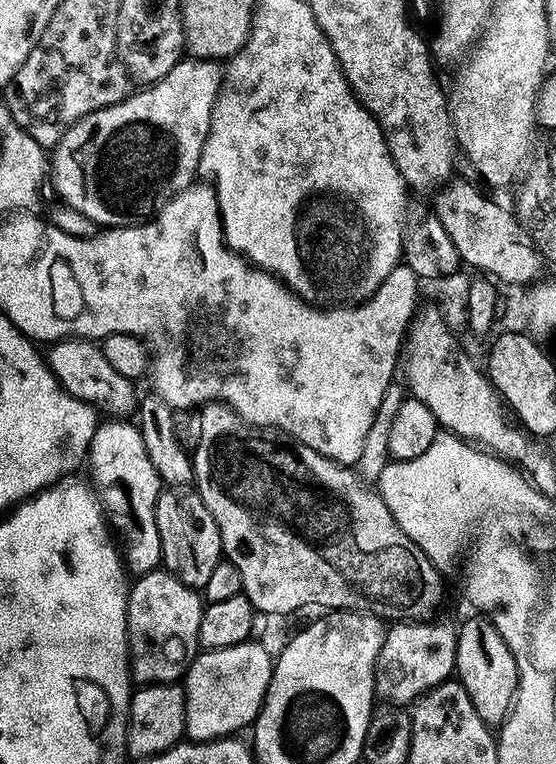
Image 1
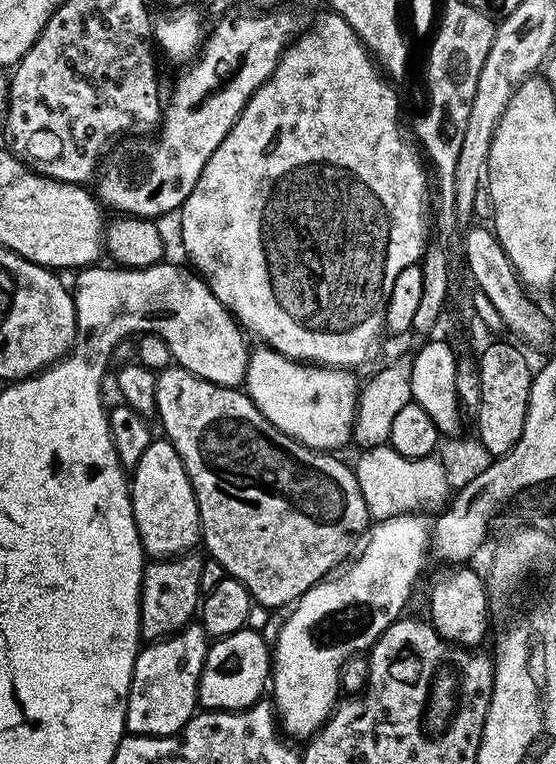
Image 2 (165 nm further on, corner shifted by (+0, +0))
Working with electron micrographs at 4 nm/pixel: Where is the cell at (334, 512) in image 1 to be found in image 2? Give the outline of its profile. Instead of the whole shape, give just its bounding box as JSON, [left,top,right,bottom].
[156,366,370,610]

